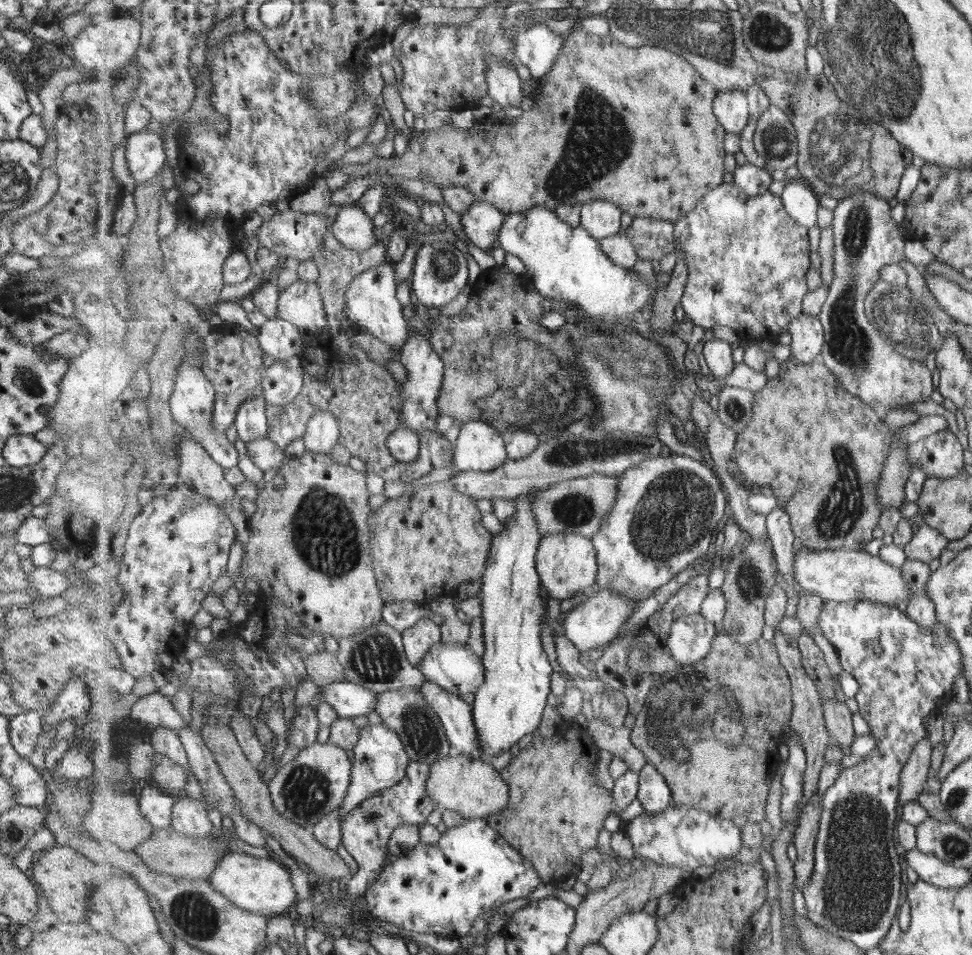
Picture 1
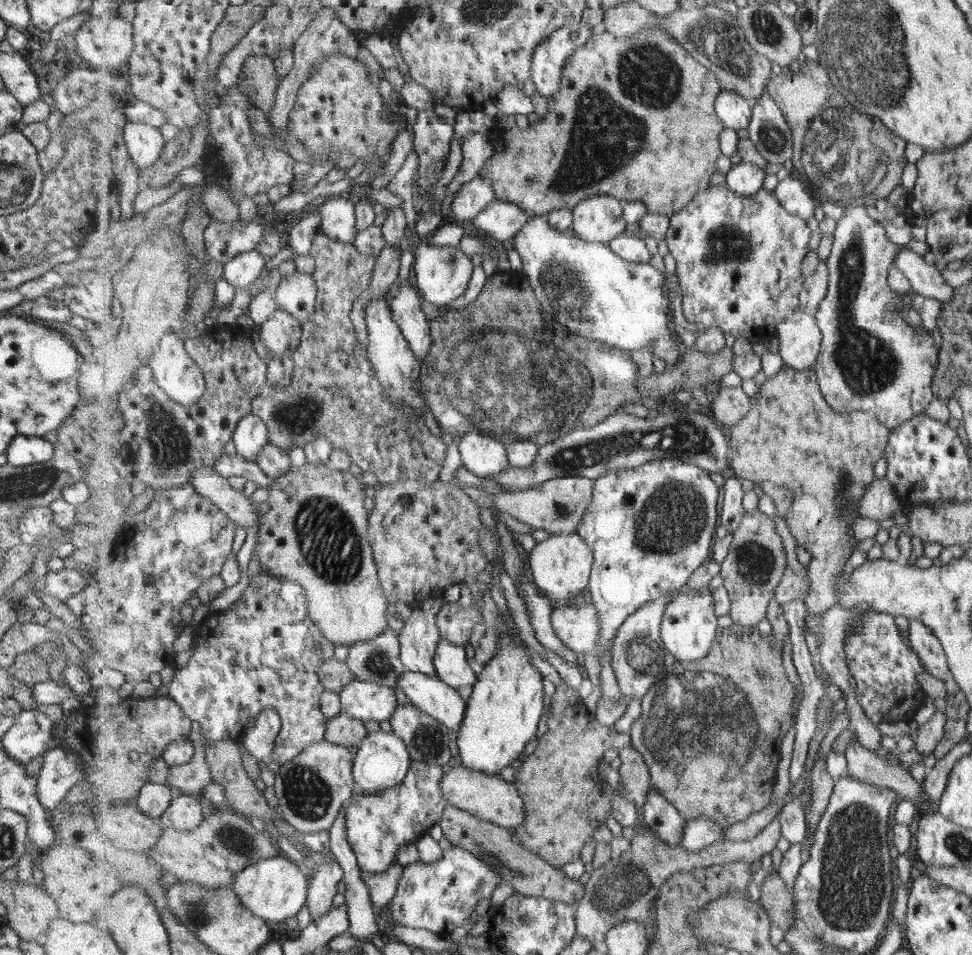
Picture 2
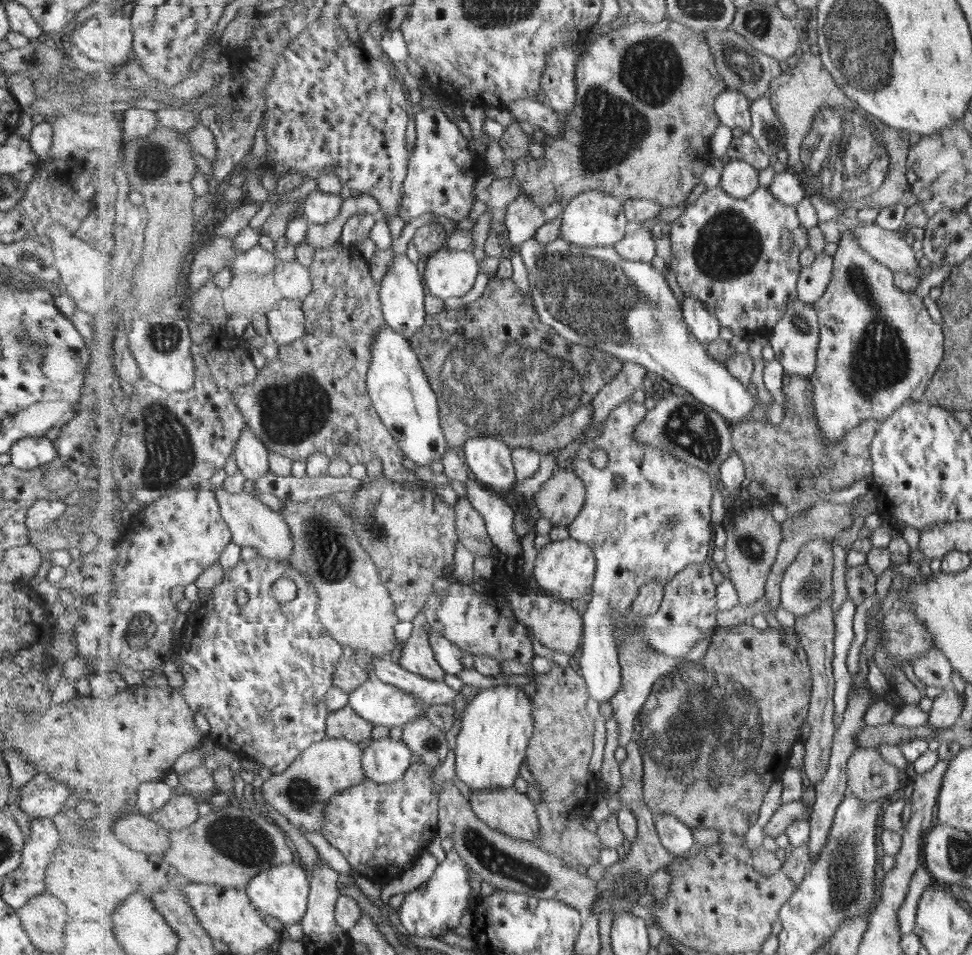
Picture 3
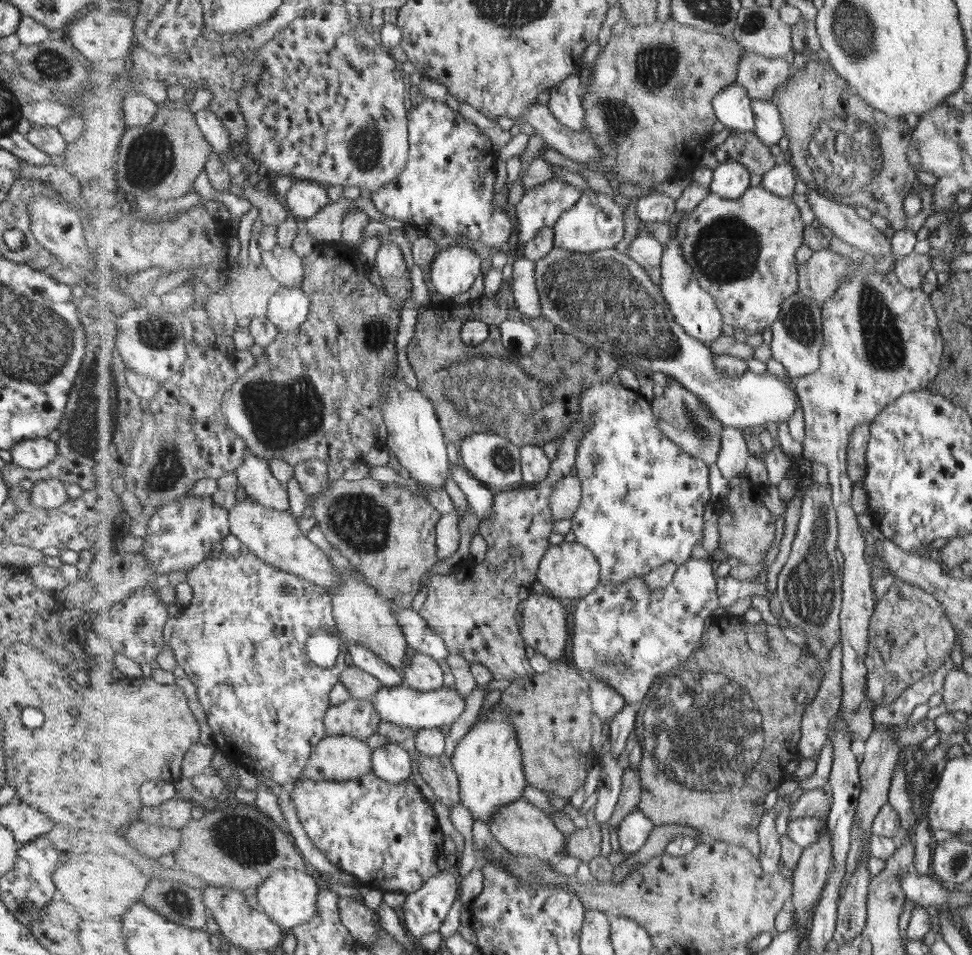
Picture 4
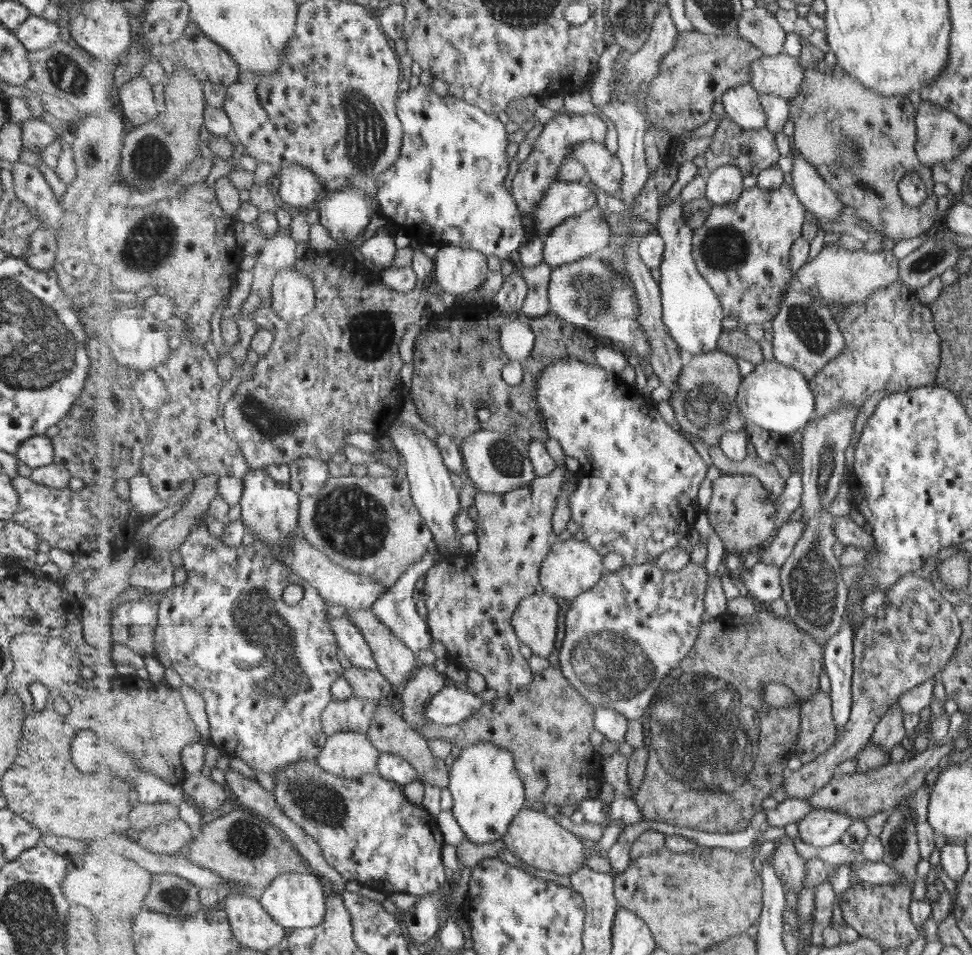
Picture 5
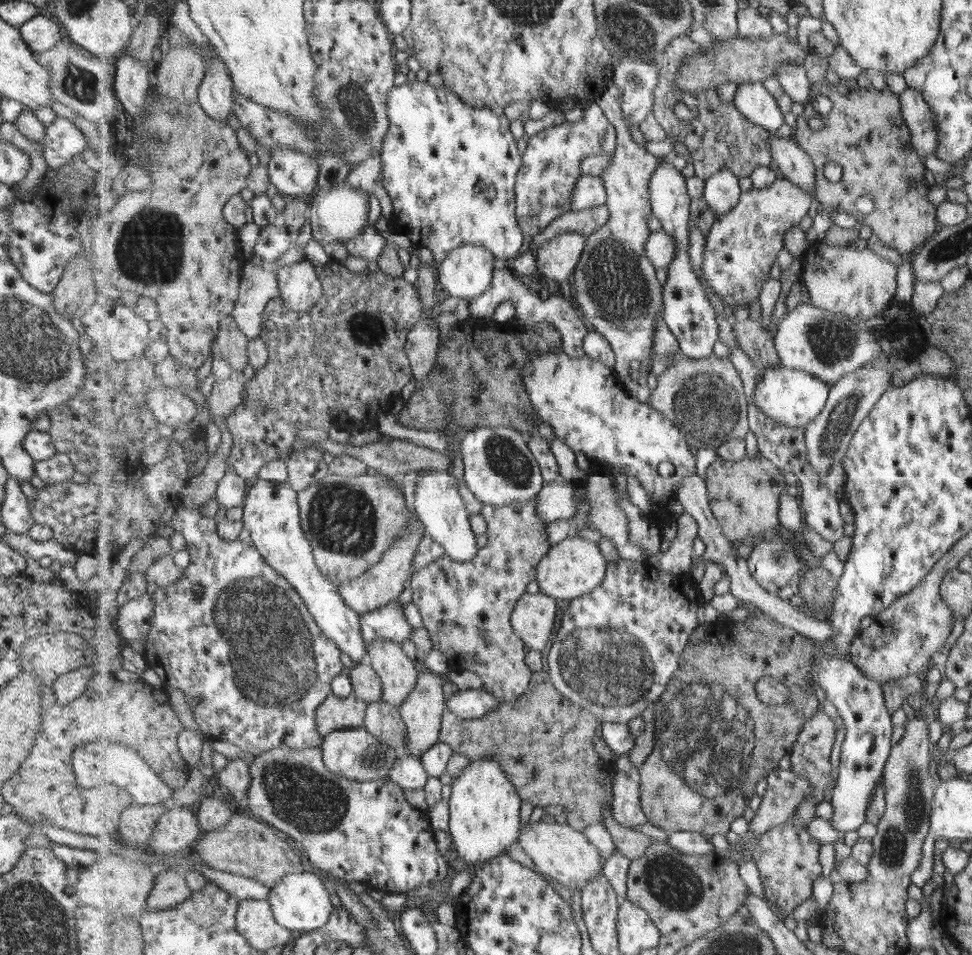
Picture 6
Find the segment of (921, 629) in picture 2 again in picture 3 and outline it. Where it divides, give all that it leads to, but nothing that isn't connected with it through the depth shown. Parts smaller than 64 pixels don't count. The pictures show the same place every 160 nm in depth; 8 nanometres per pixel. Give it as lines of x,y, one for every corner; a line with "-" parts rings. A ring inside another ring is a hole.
937,647
917,655
912,666
914,674
926,686
945,688
950,685
952,668
943,651

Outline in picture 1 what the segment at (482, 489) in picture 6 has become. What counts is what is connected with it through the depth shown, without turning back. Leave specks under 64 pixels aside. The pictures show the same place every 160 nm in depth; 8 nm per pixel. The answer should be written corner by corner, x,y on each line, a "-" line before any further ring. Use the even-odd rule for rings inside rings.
484,420
469,421
460,425
459,429
458,439
455,441
455,458
453,458
452,464
457,473
495,471
506,464
508,451
503,432
499,429
493,428
492,424

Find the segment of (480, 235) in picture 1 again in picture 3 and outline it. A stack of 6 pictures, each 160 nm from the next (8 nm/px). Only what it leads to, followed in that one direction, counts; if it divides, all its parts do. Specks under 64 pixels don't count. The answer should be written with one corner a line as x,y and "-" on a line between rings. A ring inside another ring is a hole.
521,194
505,208
504,220
506,235
514,246
519,247
529,240
536,239
537,232
551,219
561,216
565,202
548,206
537,206
528,194

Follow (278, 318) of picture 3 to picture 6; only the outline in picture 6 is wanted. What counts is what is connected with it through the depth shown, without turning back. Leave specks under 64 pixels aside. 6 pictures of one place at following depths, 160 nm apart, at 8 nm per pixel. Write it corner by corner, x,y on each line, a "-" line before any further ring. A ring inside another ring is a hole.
306,258
278,268
280,298
292,316
306,313
323,296
323,283
314,264

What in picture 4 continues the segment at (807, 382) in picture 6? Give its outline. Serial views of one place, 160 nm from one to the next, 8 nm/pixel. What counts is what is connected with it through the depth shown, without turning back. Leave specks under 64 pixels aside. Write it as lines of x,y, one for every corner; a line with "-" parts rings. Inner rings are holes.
554,247
547,256
536,262
537,288
542,302
542,314
552,324
561,326
567,334
588,344
601,346
603,351
627,359
645,373
660,371
666,376
672,376
687,390
694,392
702,402
704,400
726,427
759,431
769,422
789,422
798,404
801,403
793,378
779,378
771,371
765,374
747,371
743,376
733,378
717,372
715,355
711,353
709,345
691,336
683,325
675,320
674,312
671,312
662,287
649,278
647,269
627,253
616,248
582,253

